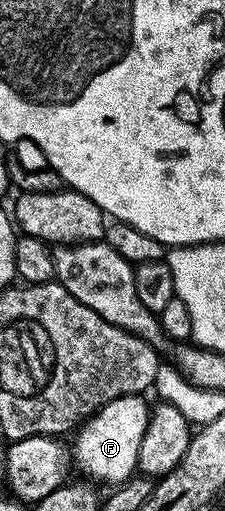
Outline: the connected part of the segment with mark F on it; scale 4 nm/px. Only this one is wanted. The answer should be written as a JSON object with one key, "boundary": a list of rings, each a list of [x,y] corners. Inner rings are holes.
{"boundary":[[[126,395],[109,401],[78,428],[73,447],[73,463],[88,480],[100,479],[103,483],[126,483],[136,474],[141,453],[141,437],[145,437],[151,423],[151,407],[143,395]]]}

